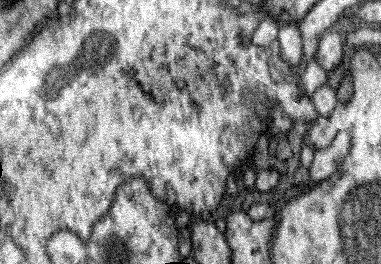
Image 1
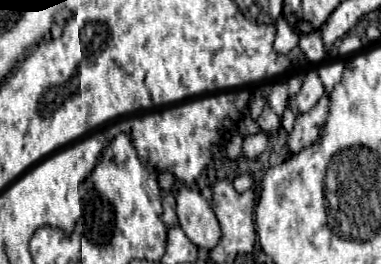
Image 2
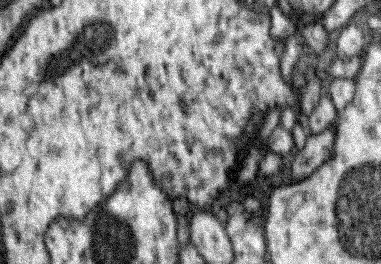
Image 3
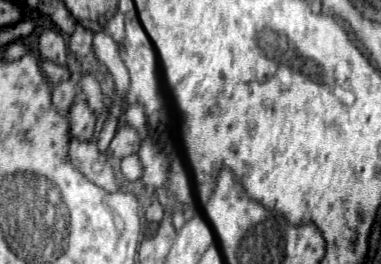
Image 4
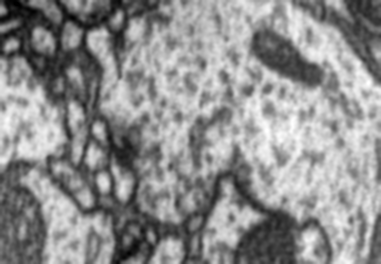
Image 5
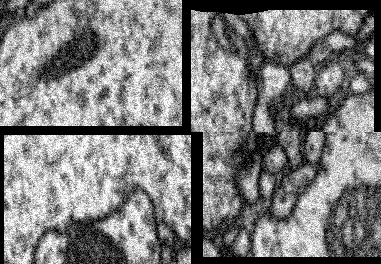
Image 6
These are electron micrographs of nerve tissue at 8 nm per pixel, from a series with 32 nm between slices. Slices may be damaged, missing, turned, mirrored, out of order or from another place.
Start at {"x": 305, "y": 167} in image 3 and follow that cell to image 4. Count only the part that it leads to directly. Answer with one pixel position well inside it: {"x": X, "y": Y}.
{"x": 92, "y": 165}

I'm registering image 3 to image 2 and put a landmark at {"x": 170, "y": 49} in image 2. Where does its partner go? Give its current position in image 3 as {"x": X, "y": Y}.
{"x": 169, "y": 45}

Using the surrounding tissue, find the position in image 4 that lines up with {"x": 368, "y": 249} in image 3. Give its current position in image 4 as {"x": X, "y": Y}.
{"x": 39, "y": 254}

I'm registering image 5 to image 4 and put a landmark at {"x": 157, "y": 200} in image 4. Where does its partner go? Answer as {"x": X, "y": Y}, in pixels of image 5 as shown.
{"x": 131, "y": 214}

